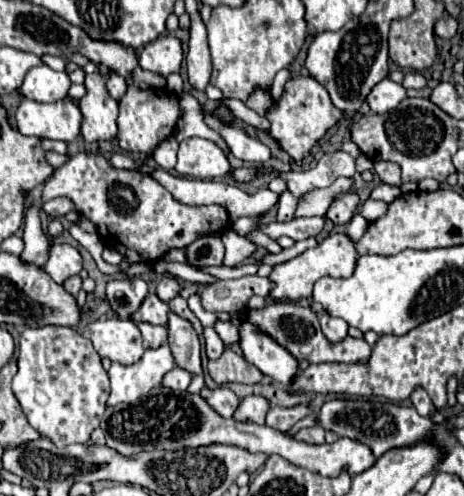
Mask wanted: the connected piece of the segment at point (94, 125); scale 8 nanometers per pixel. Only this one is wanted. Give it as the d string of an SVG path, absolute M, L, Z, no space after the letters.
M101 74L85 76L85 96L79 100L79 110L83 114L81 136L85 142L111 140L117 136L117 100L113 100L105 88Z

